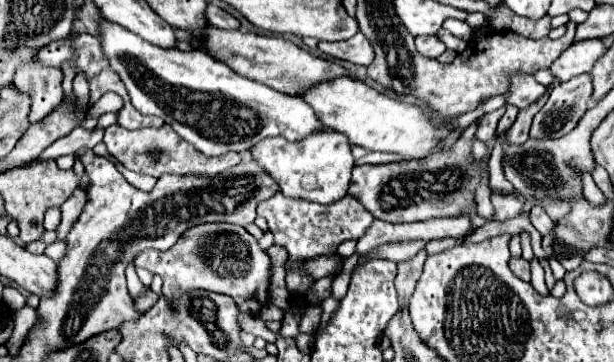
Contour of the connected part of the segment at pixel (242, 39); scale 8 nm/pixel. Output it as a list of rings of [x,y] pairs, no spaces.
[[[218,27],[208,29],[206,37],[206,49],[210,49],[212,57],[230,65],[240,75],[254,79],[258,83],[264,83],[280,93],[286,95],[302,95],[310,87],[320,85],[322,81],[332,81],[336,77],[350,77],[356,81],[362,81],[348,69],[344,69],[338,63],[326,61],[322,57],[316,57],[314,53],[296,47],[294,43],[282,39],[282,37],[270,37],[270,35],[256,35],[256,33],[242,33],[242,31],[224,31]]]

